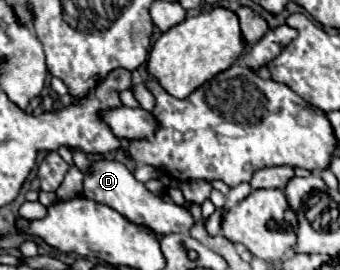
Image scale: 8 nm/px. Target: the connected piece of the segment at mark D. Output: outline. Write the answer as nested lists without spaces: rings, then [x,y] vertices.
[[[94,159],[84,173],[84,197],[108,205],[116,209],[122,217],[126,217],[130,223],[146,227],[152,231],[152,235],[168,235],[168,233],[188,233],[192,227],[192,215],[188,209],[162,201],[158,195],[150,193],[144,183],[136,181],[136,177],[122,165],[120,161],[110,161],[110,159]]]

